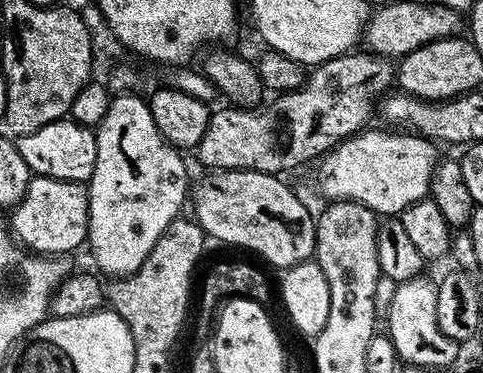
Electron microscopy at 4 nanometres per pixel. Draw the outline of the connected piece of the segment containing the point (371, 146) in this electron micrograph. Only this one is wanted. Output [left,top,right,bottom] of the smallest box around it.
[316,129,439,216]

